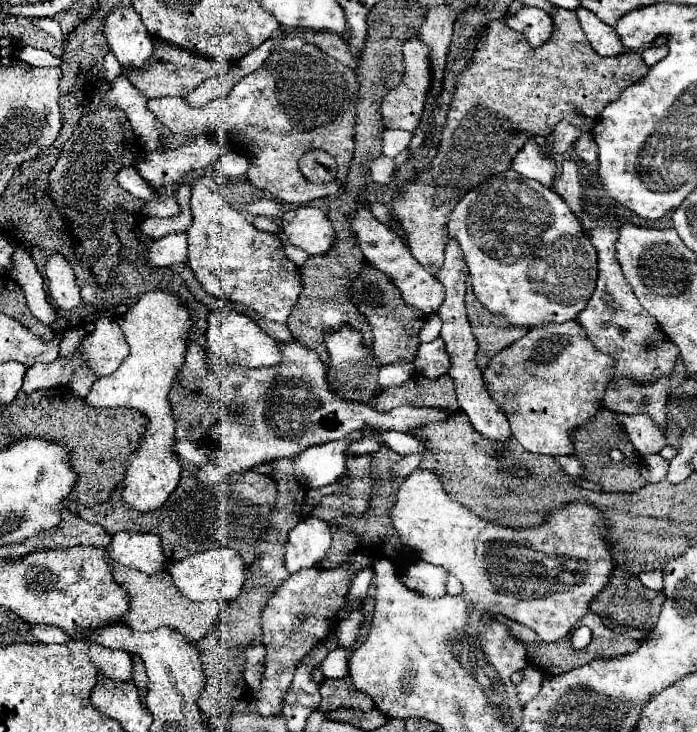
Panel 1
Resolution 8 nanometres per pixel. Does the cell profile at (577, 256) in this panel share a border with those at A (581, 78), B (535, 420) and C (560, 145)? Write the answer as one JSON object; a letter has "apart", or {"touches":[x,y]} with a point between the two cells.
{"A":{"touches":[464,195]},"B":{"touches":[552,324]},"C":"apart"}

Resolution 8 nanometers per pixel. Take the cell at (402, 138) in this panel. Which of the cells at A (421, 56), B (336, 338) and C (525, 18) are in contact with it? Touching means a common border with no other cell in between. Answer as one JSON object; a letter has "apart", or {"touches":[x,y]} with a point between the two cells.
{"A":{"touches":[400,128]},"B":"apart","C":"apart"}

